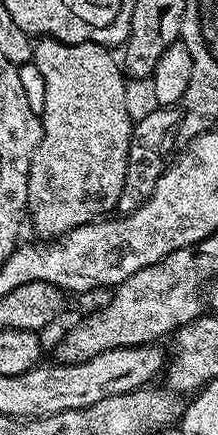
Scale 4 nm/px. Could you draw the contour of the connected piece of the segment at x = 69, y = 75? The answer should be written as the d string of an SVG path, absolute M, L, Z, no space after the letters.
M50 39L40 40L38 44L33 49L33 65L43 76L43 134L31 160L27 213L29 225L31 221L32 227L43 236L40 238L58 239L77 227L90 225L118 206L121 187L125 183L133 116L127 110L128 82L124 70L108 46L92 41L70 45Z

